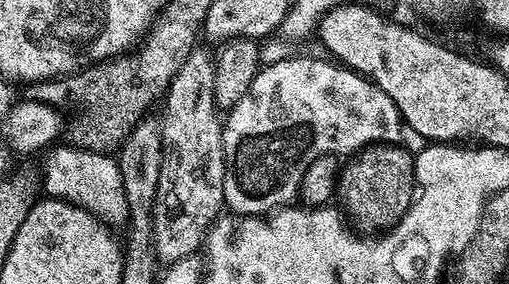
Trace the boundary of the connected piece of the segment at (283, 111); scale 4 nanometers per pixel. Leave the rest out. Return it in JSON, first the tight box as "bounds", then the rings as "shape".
{"bounds":[223,56,403,216],"shape":[[[296,56],[262,65],[255,80],[251,80],[251,88],[247,88],[245,95],[228,111],[223,125],[225,206],[234,214],[258,216],[288,207],[292,203],[289,201],[300,195],[301,181],[307,168],[311,168],[311,164],[315,164],[315,160],[324,154],[353,156],[366,147],[397,144],[402,141],[403,131],[399,108],[395,108],[391,96],[387,96],[383,88],[356,70],[350,70],[348,66],[308,56]]]}

